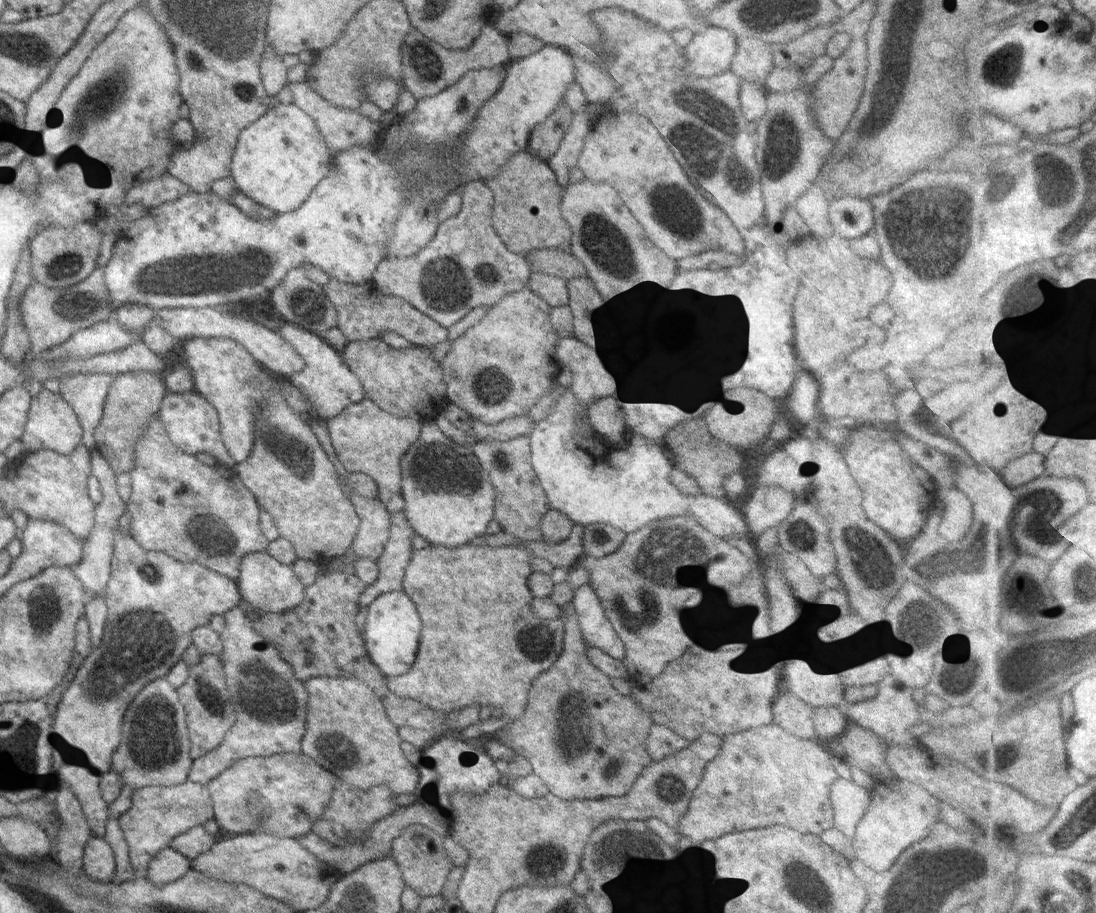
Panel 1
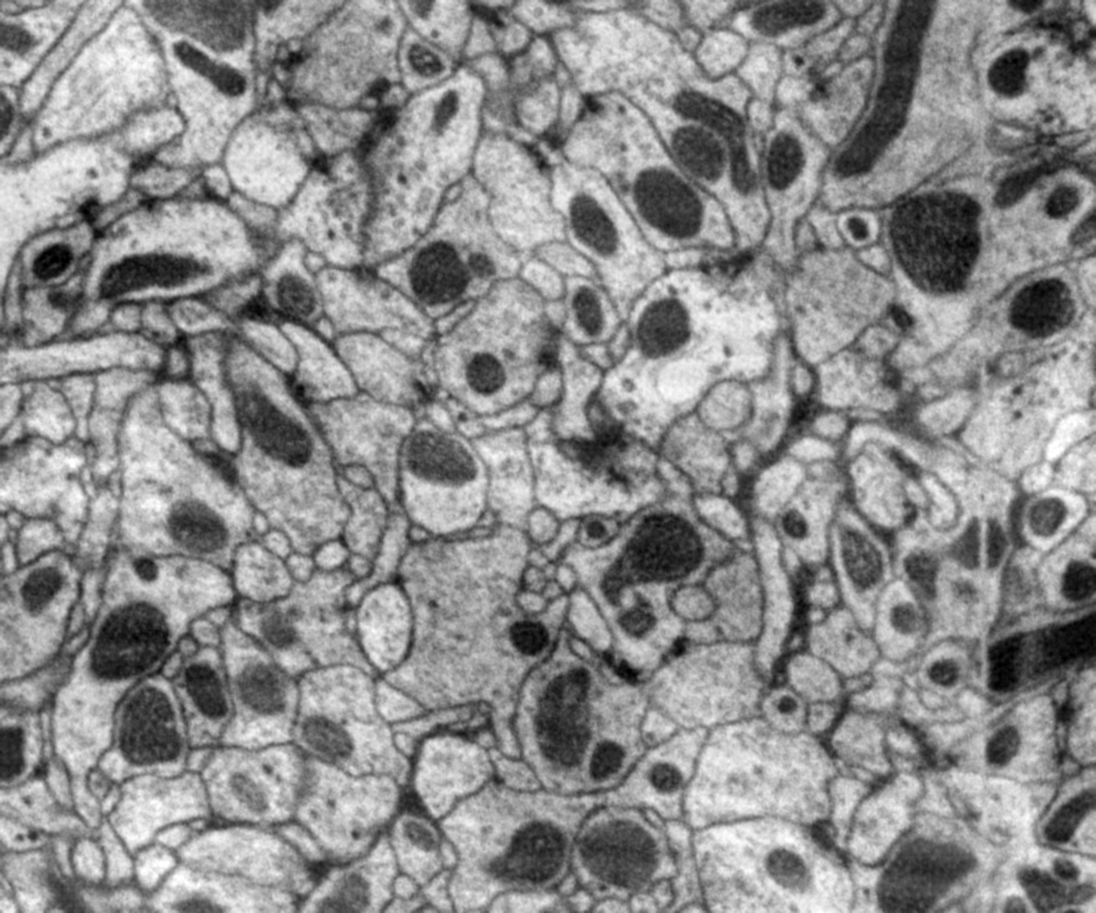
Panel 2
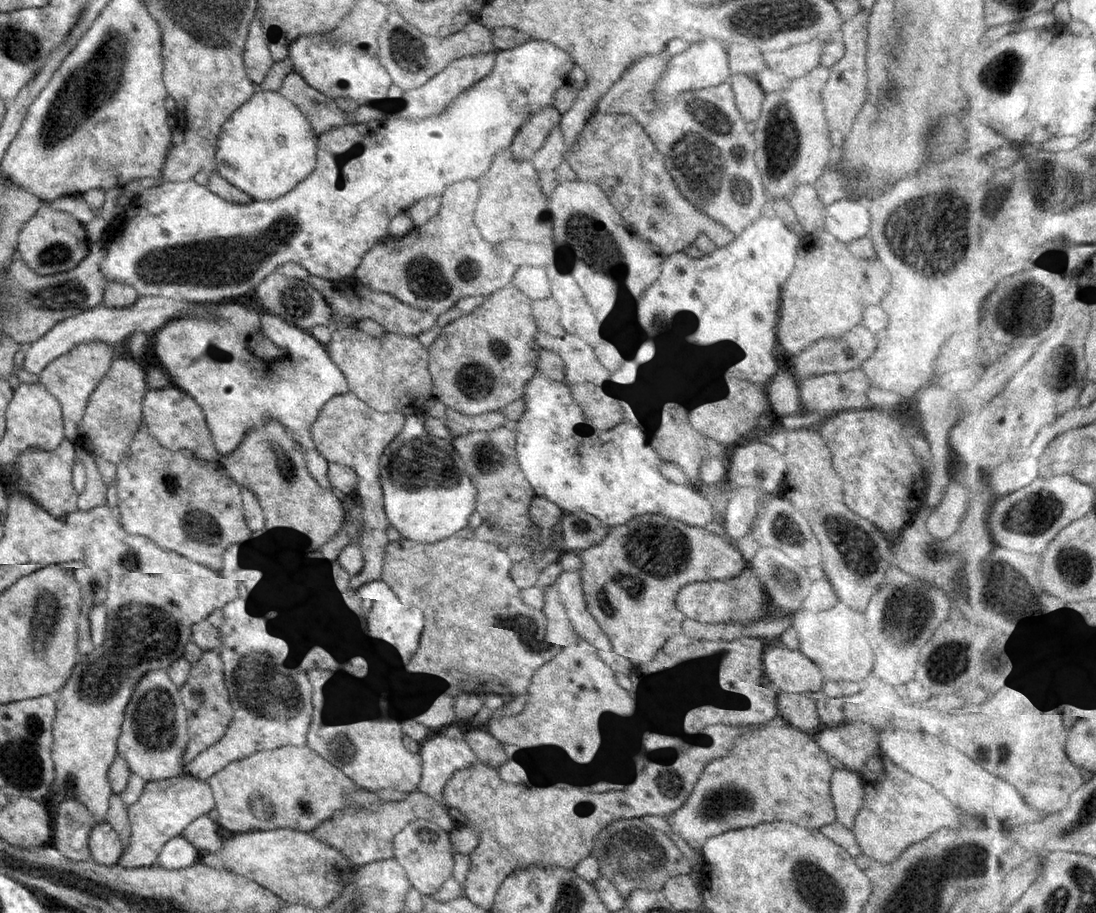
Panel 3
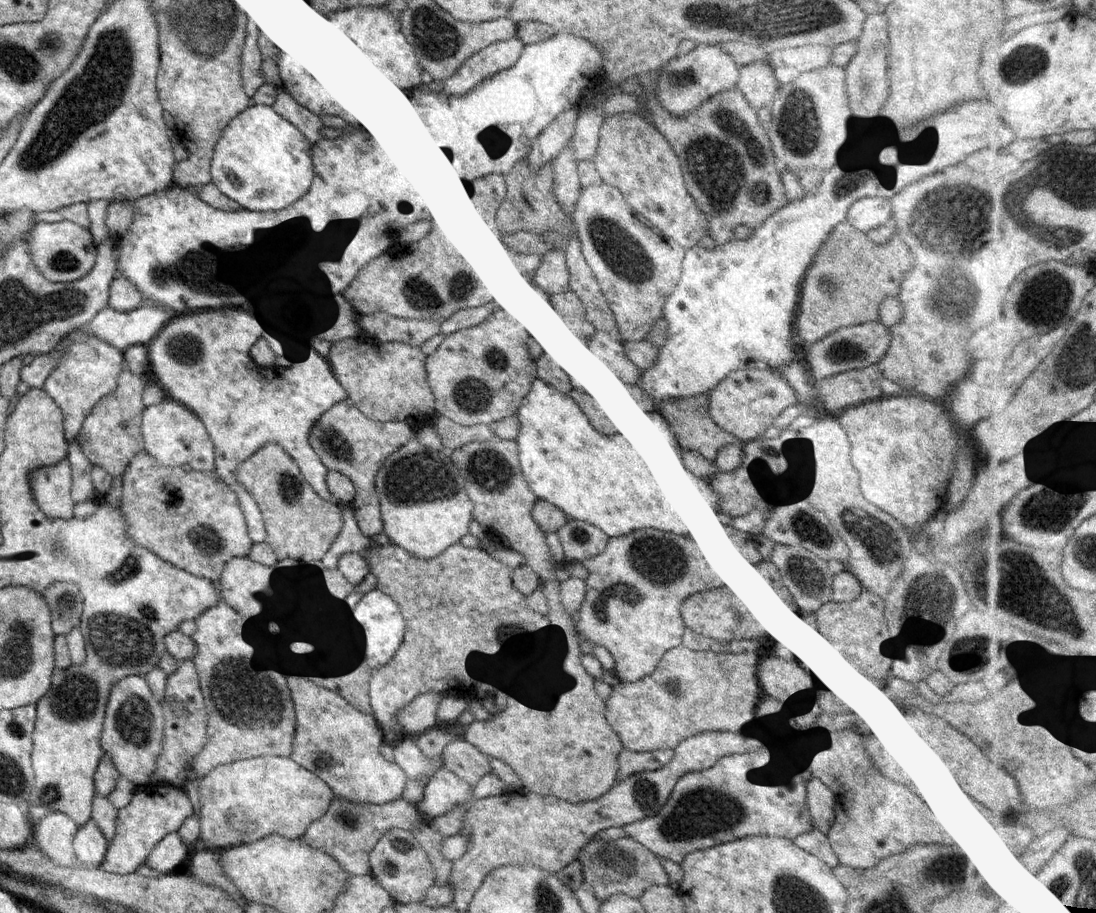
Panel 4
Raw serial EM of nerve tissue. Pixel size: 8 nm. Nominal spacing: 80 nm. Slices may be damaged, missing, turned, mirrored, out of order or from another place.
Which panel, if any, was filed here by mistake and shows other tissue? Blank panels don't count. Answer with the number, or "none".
none

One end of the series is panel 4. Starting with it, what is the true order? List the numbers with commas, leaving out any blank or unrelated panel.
4, 3, 1, 2

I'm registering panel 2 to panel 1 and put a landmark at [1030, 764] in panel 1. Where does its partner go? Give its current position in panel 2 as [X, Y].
[1023, 756]

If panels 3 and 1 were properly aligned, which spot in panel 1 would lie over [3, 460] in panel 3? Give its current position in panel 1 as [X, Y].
[20, 469]

